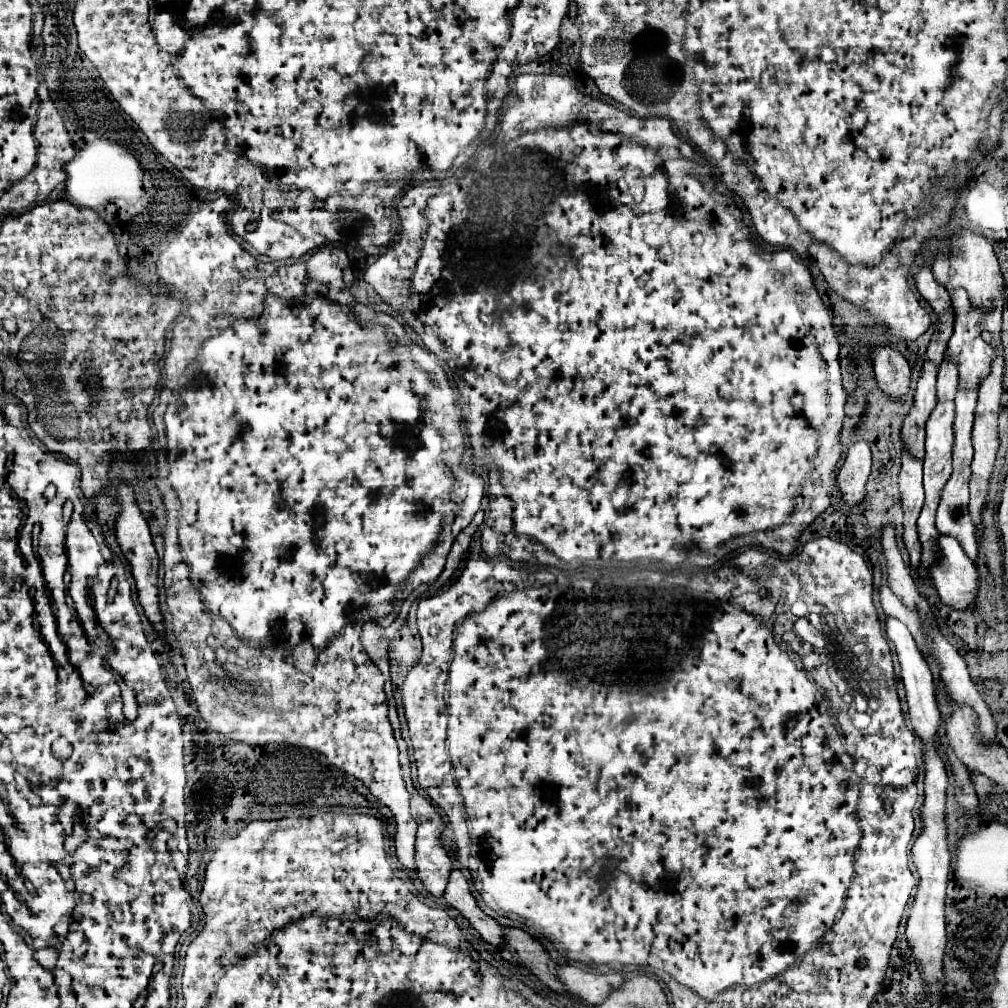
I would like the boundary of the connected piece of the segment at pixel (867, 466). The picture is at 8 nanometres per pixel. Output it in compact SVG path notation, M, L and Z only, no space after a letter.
M857 442L849 448L841 470L837 472L837 488L841 498L855 506L865 500L865 484L871 472L871 450L867 442Z

